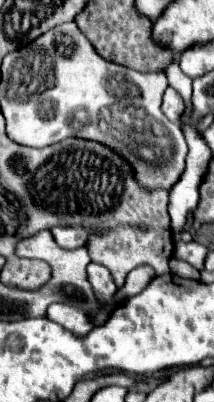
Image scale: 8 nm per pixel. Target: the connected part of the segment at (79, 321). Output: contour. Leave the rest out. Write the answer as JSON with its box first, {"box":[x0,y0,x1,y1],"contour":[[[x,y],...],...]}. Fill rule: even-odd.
{"box":[48,303,94,336],"contour":[[[53,303],[48,308],[48,318],[56,320],[58,324],[62,324],[64,328],[78,336],[84,336],[94,326],[92,320],[81,309],[68,304]]]}

